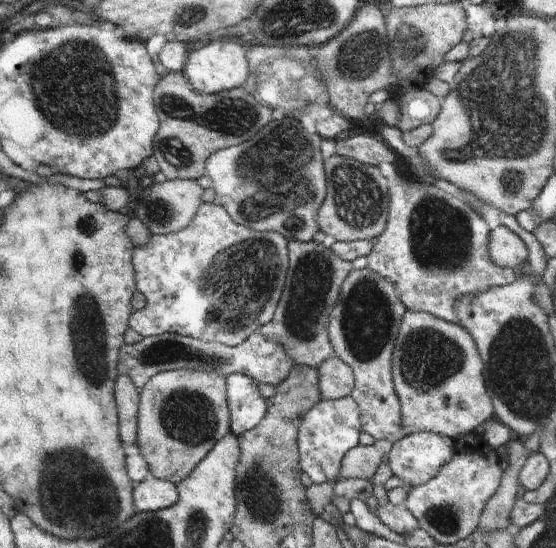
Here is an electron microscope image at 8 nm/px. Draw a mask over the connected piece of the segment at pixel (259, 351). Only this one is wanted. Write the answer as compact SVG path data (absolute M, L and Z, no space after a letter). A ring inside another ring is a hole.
M256 332L251 334L240 345L230 346L221 343L210 343L178 334L163 333L143 337L135 344L124 344L118 360L118 374L127 374L140 390L155 374L163 371L185 368L185 370L211 370L219 376L245 374L251 376L259 384L279 386L283 380L290 378L294 368L299 365L295 356L291 356L291 348L283 350L277 340L263 338Z

